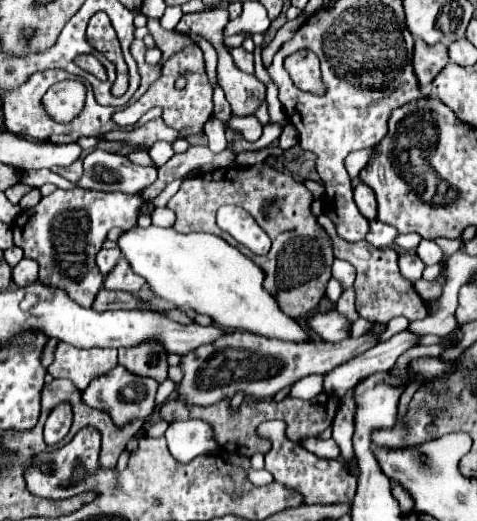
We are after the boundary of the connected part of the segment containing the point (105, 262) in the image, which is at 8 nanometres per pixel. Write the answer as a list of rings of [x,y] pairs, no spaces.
[[[99,250],[99,254],[97,254],[97,266],[107,276],[115,268],[119,258],[121,258],[119,250]]]

